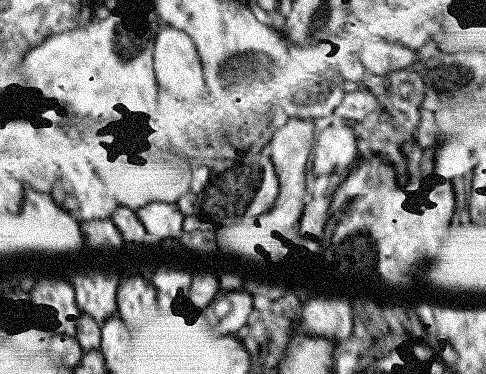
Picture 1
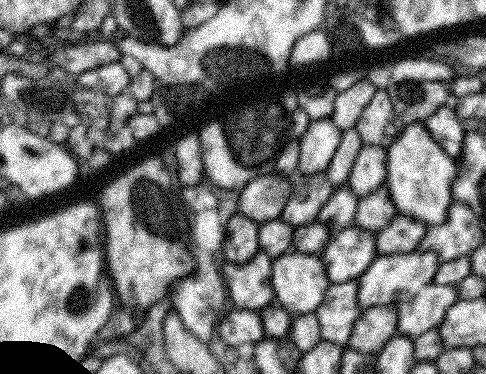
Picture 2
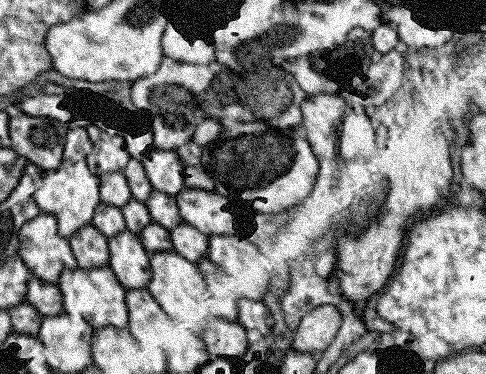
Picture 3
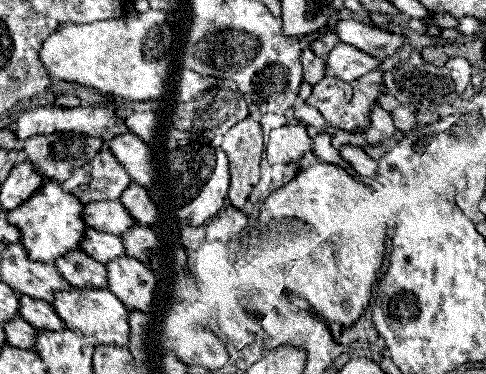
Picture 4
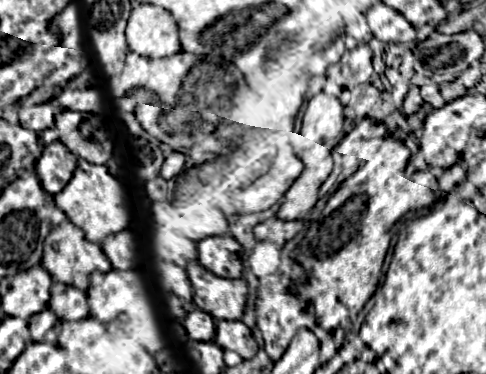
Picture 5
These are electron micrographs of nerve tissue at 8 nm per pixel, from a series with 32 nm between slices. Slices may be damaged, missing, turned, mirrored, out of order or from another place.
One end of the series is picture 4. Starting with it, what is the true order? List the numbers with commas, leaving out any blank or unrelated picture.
4, 2, 1, 5, 3

